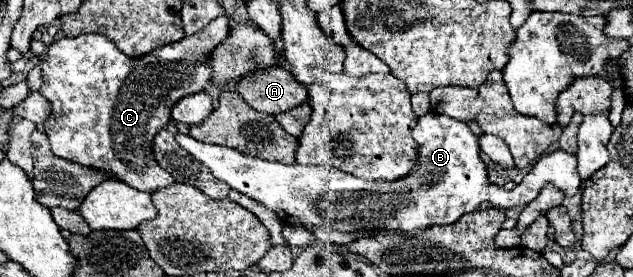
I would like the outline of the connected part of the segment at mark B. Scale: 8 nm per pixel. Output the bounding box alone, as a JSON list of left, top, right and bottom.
[176,112,580,232]

